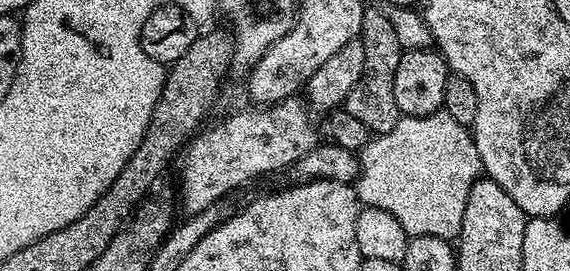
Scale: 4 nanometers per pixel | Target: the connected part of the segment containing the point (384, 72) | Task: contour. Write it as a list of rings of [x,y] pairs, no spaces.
[[[364,17],[361,31],[365,48],[365,68],[361,72],[361,80],[349,92],[345,109],[353,120],[361,120],[372,135],[378,136],[389,132],[400,120],[399,109],[393,100],[393,76],[397,76],[397,64],[401,60],[403,50],[397,44],[397,32],[393,32],[390,17]]]

